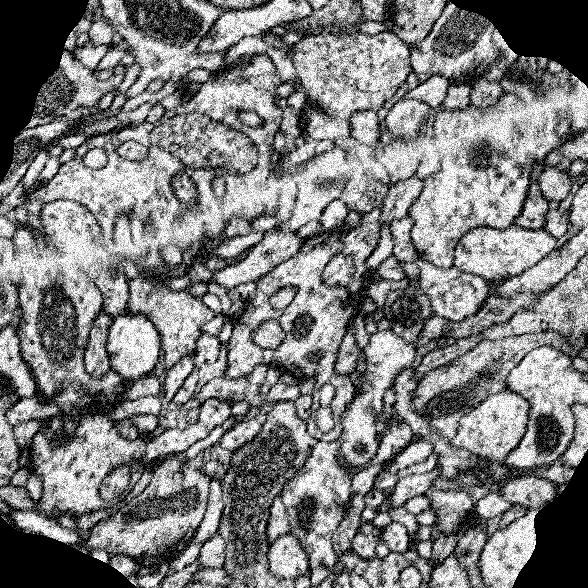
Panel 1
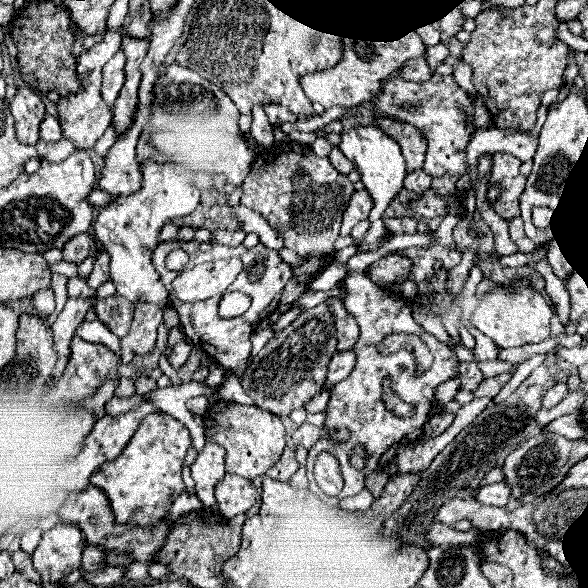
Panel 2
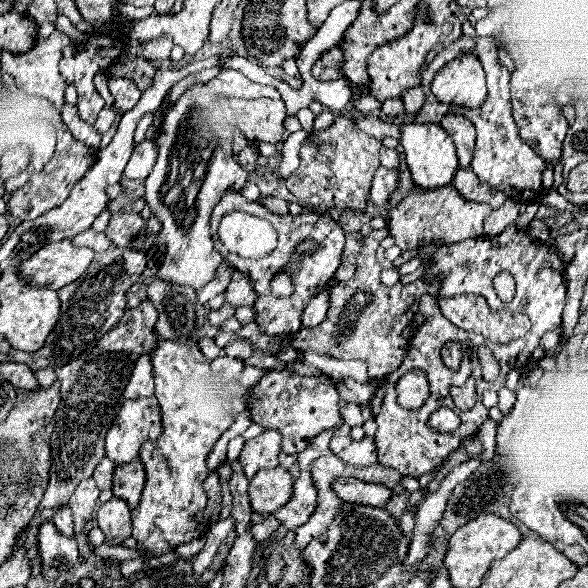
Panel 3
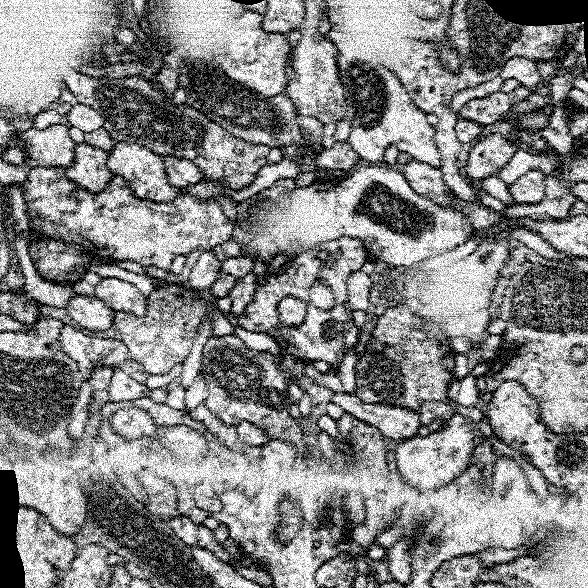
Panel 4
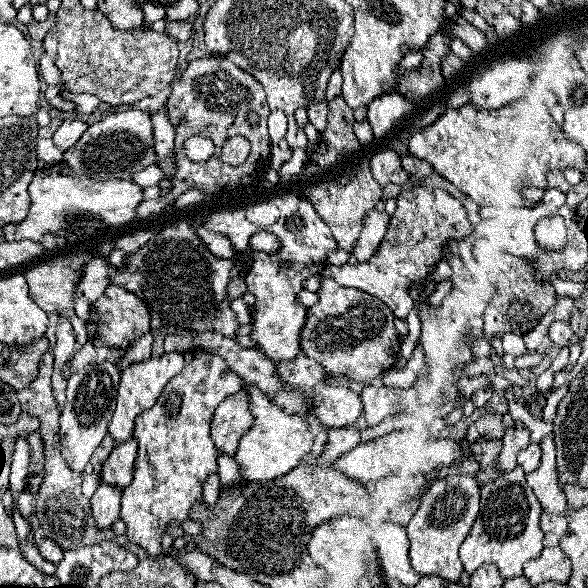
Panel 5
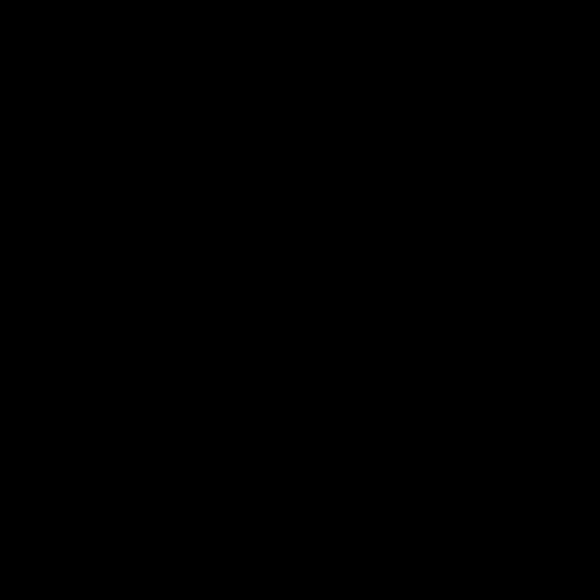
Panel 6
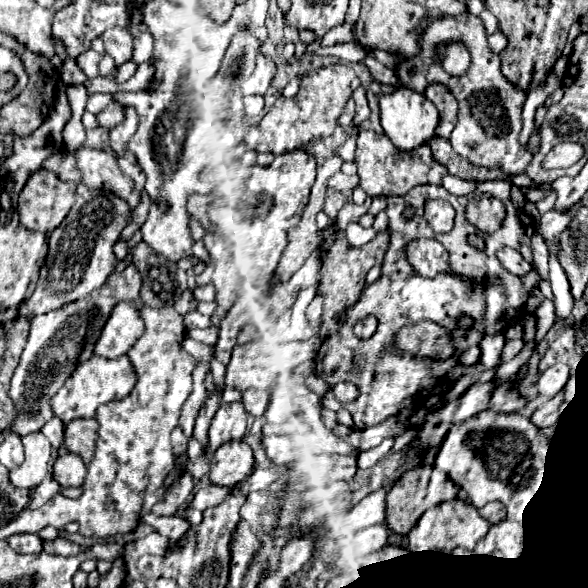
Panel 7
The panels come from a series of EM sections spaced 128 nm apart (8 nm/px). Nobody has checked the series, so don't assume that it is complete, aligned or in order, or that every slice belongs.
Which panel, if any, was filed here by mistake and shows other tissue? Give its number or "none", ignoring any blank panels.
none

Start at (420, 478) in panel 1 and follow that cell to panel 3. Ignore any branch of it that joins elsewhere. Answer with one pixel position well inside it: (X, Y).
(147, 151)

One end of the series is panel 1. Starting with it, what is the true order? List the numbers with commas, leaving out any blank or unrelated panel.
1, 7, 3, 4, 2, 5

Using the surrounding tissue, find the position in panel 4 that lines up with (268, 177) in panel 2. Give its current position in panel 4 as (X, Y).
(422, 334)

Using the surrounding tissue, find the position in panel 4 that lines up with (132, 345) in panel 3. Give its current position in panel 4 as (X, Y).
(225, 168)

